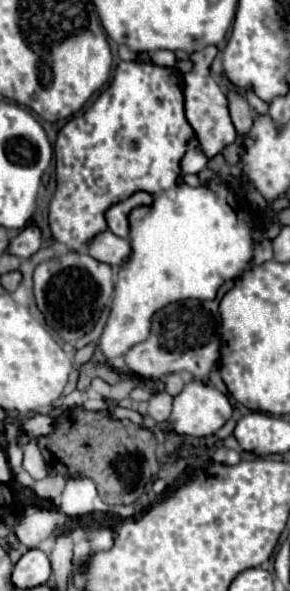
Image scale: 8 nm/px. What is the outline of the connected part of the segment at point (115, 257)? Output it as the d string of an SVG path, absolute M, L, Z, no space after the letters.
M105 230L105 232L99 232L87 244L87 254L99 262L105 262L111 266L121 266L129 256L129 240L119 238L113 232Z

